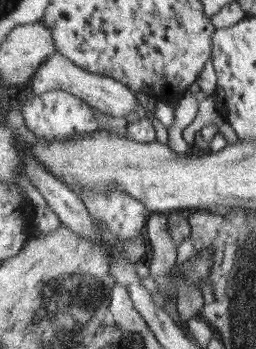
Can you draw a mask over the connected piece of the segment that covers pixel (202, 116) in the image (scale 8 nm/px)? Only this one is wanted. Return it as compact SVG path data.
M200 94L198 99L198 112L192 123L183 130L184 140L189 144L193 143L196 132L201 131L206 126L218 126L220 134L227 137L228 141L235 141L237 134L232 131L227 119L217 109L213 95Z

